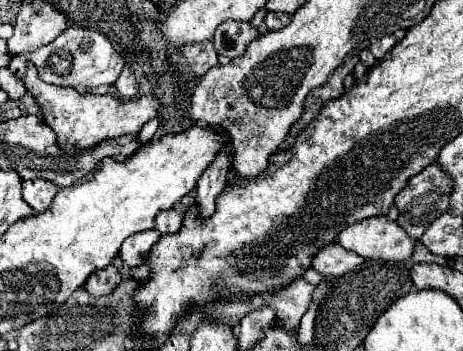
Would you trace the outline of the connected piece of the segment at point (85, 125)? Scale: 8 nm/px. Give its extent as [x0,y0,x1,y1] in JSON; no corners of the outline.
[20,66,158,150]

